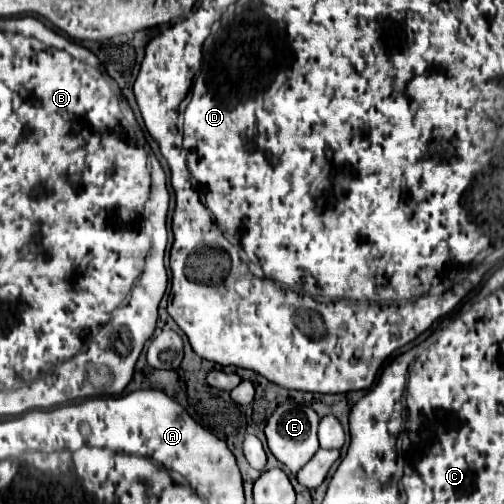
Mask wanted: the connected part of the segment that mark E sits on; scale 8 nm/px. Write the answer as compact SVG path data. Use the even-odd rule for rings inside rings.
M286 402L276 408L276 412L270 416L266 424L266 438L268 438L268 448L270 452L292 472L296 474L306 462L312 460L314 452L318 452L318 414L310 406L300 406L294 402Z

